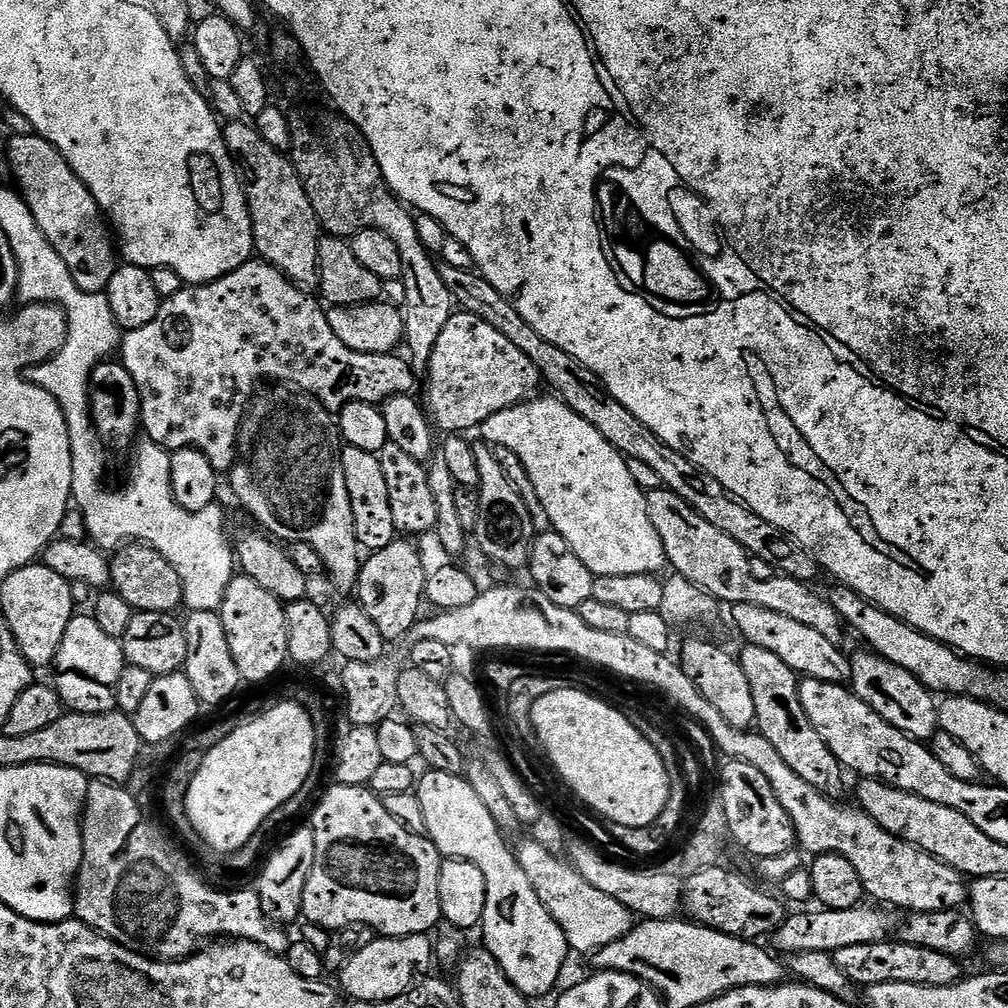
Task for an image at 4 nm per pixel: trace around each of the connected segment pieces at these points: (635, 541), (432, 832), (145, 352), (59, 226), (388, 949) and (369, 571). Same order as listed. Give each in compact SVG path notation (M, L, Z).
M540 394L506 410L498 410L498 414L490 414L478 429L479 435L484 435L481 436L483 443L506 446L506 450L514 450L514 454L522 458L522 466L526 466L534 490L538 490L538 502L542 502L546 518L552 523L551 531L566 538L570 550L582 558L593 576L663 573L668 564L664 543L650 520L645 489L634 482L628 460L598 430L594 430L586 418L574 414L574 410L555 395L547 395Z
M428 770L425 773L425 776L419 777L414 791L418 802L422 802L428 839L438 849L441 857L470 862L478 866L478 870L482 870L482 878L486 878L486 910L482 921L483 947L487 948L490 954L494 954L494 958L498 958L498 966L506 970L506 978L510 978L510 982L518 986L521 994L529 998L546 995L559 982L560 975L564 972L564 963L567 962L568 956L570 957L566 934L538 896L538 890L526 876L526 870L522 870L513 845L504 841L505 833L498 826L498 822L494 822L494 814L490 814L482 798L474 794L474 786L470 786L470 782L463 775L454 772Z
M253 258L247 260L242 266L238 266L238 270L234 270L214 282L181 287L178 294L167 297L161 303L154 322L146 322L146 326L141 328L127 329L120 341L118 356L124 365L124 369L130 374L130 378L134 378L136 389L140 395L140 421L143 435L148 435L145 437L159 448L167 448L169 453L177 452L183 448L196 448L202 454L206 454L206 458L210 458L210 466L214 466L217 473L228 474L231 473L232 466L238 459L238 445L245 411L258 386L265 382L283 382L285 385L295 386L299 391L315 396L329 410L339 410L344 405L352 403L353 400L361 400L367 404L380 406L391 396L406 396L413 391L412 387L415 386L418 376L417 373L413 372L411 363L403 355L400 357L400 354L396 352L366 354L365 352L350 350L350 346L346 346L346 342L340 341L338 334L334 334L334 330L330 330L328 313L323 307L320 309L321 301L315 295L312 297L308 292L311 291L305 290L301 285L293 284L273 264L268 264L259 258Z
M16 134L8 144L8 168L16 179L15 187L23 196L26 206L34 214L34 222L46 234L50 246L58 250L58 258L66 262L70 270L70 278L78 282L78 286L87 292L104 292L108 287L110 278L114 278L118 267L118 248L114 243L113 233L110 231L109 221L104 211L98 206L94 194L74 174L74 170L66 162L66 158L50 142L46 142L41 136L35 134Z
M386 936L370 942L366 950L358 950L338 973L339 987L352 1000L393 1000L417 983L420 971L434 960L434 944L423 936Z
M398 538L390 546L371 553L360 565L360 577L354 589L355 599L370 614L374 626L385 641L400 640L411 633L417 620L421 619L420 604L424 599L426 567L420 552L411 544L411 539Z

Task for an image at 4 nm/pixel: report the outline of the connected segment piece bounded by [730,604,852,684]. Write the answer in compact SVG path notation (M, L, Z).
M733 604L730 612L747 643L762 646L762 650L774 650L774 654L778 654L778 658L801 677L831 684L844 684L851 677L852 662L847 655L844 657L845 649L822 638L818 630L810 630L810 626L802 626L802 622L794 622L794 618L786 618L783 614L774 614L774 610L762 610L762 606Z

